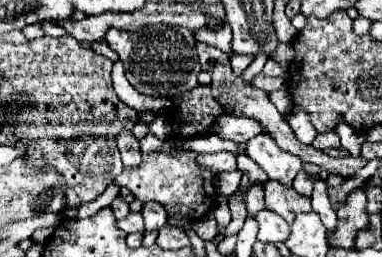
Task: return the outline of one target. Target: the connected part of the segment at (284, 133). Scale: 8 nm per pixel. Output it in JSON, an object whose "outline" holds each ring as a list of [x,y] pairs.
{"outline":[[[198,45],[198,57],[200,57],[200,65],[202,65],[202,71],[208,71],[212,75],[212,95],[216,101],[220,101],[222,109],[226,113],[232,113],[232,115],[246,115],[246,117],[252,117],[256,121],[260,121],[264,127],[266,127],[266,133],[276,141],[276,145],[292,155],[298,155],[302,157],[304,163],[312,163],[312,165],[318,165],[320,169],[328,171],[328,173],[336,173],[336,175],[342,175],[342,177],[350,177],[354,175],[358,169],[362,169],[366,165],[366,159],[364,157],[328,157],[324,155],[322,151],[316,151],[314,147],[306,147],[302,145],[296,135],[292,133],[290,125],[286,123],[286,117],[282,113],[278,113],[278,109],[274,107],[274,103],[268,99],[268,93],[262,91],[262,89],[256,89],[252,87],[250,83],[246,83],[240,75],[234,75],[232,73],[232,67],[230,67],[230,59],[224,51],[216,49],[216,47],[210,47],[210,45]]]}

